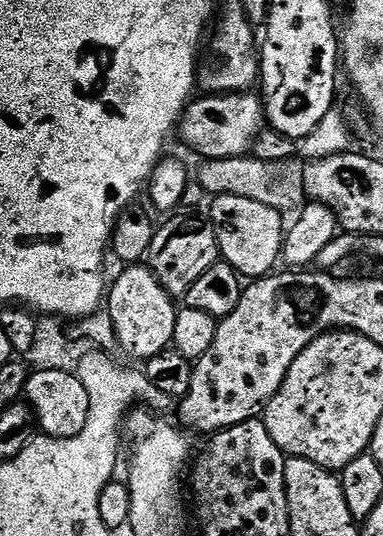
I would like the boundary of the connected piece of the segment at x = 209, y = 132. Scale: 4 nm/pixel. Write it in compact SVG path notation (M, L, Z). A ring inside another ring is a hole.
M245 91L232 94L204 95L202 99L193 100L188 106L178 126L178 135L203 160L236 159L247 156L258 141L264 129L265 106L263 100L254 95L255 92Z

